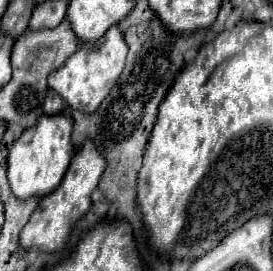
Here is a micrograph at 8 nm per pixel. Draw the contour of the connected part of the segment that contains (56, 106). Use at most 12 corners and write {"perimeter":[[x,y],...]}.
{"perimeter":[[48,92],[44,100],[44,114],[58,114],[64,102],[56,92]]}

